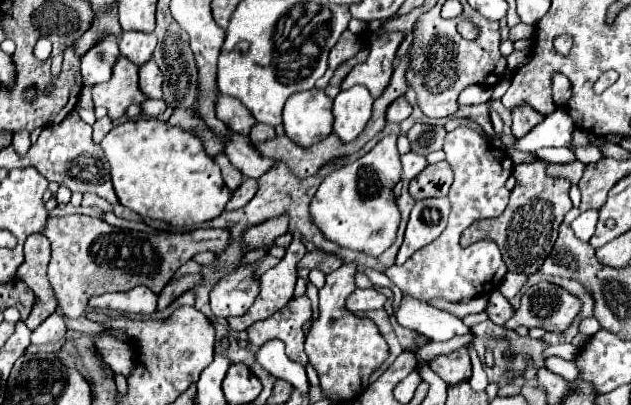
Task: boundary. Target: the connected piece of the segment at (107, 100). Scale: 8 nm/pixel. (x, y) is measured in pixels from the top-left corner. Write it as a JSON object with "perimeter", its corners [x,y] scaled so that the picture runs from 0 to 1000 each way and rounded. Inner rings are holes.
{"perimeter":[[[193,143],[177,173],[177,193],[165,207],[149,212],[149,262],[165,262],[177,296],[193,291],[206,257],[228,252],[219,217],[219,163]]]}

